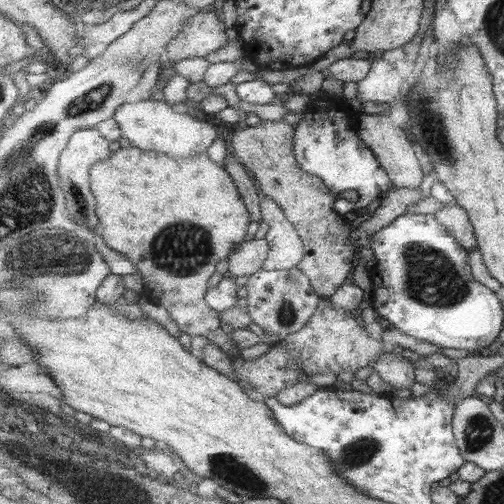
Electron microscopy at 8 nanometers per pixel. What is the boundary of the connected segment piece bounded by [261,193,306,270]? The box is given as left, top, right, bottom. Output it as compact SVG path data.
M262 193L261 196L263 220L270 226L266 239L271 243L271 250L265 261L264 269L291 270L292 268L298 268L299 263L306 255L304 240L299 237L297 230L295 230L295 226L287 219L283 209L272 198L264 196Z

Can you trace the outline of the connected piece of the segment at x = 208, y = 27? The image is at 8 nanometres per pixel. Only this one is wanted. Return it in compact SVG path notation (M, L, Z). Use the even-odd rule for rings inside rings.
M206 9L195 15L166 47L170 64L186 58L203 58L227 44L226 24L218 9Z

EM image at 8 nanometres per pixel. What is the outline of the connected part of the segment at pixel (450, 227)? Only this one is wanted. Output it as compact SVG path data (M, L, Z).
M456 202L448 203L443 210L435 212L435 218L468 251L479 249L474 226L470 222L468 212L461 205Z

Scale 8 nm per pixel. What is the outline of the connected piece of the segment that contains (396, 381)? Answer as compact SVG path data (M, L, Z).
M389 350L377 360L374 372L391 386L410 389L417 382L415 369L416 366L405 358L404 353L394 354Z

